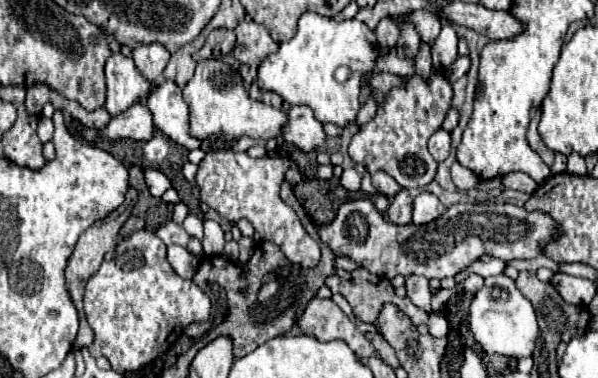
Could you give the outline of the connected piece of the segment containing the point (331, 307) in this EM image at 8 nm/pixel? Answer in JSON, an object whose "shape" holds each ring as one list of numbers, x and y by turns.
{"shape":[[314,297,304,315,298,319,298,327,306,335,314,335,318,341,342,339,356,353,356,357,374,355,374,347,370,341,356,331,354,321,342,313,342,309,332,299]]}

